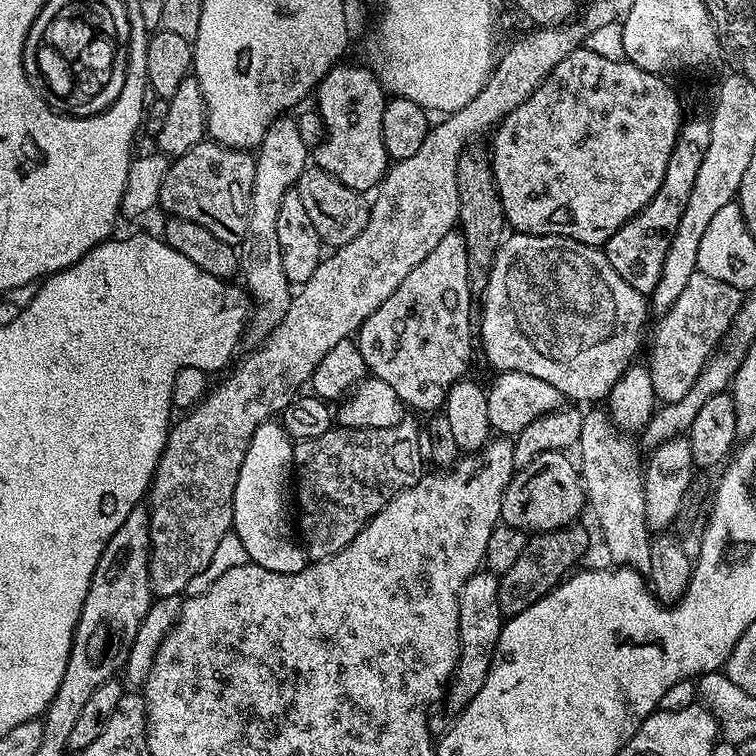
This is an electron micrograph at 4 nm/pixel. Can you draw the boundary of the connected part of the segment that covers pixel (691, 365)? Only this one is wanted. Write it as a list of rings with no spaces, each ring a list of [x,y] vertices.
[[[699,270],[690,282],[686,282],[686,290],[678,294],[678,302],[674,302],[674,306],[670,306],[670,310],[657,319],[660,321],[652,332],[652,349],[648,352],[646,363],[657,401],[665,404],[678,402],[678,398],[685,396],[690,386],[694,386],[730,322],[734,322],[741,299],[741,289],[726,286],[726,282],[718,282],[718,278],[710,278]]]

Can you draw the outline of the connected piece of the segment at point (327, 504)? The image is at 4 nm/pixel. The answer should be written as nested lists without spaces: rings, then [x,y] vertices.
[[[405,418],[398,421],[394,426],[386,426],[385,428],[341,428],[334,426],[329,432],[323,432],[309,440],[295,441],[292,449],[292,462],[294,465],[294,500],[298,505],[298,536],[303,543],[305,552],[308,554],[309,561],[325,560],[341,552],[403,488],[414,486],[420,481],[420,477],[425,475],[426,472],[426,467],[424,468],[426,456],[425,453],[420,451],[421,435],[421,429],[416,429],[415,422],[411,418]]]

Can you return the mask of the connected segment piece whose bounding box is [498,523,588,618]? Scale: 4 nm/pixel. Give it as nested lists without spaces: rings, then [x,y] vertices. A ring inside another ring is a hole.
[[[574,523],[566,528],[529,535],[528,545],[522,554],[518,554],[518,562],[514,562],[514,566],[499,577],[498,606],[501,616],[507,618],[522,614],[526,606],[534,606],[534,602],[541,600],[579,565],[576,563],[588,552],[588,532],[580,527],[579,523]]]

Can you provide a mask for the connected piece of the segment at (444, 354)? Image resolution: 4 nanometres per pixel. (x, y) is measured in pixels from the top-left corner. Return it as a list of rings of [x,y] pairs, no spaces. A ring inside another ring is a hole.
[[[453,230],[402,278],[402,286],[370,314],[362,322],[358,333],[360,353],[364,359],[364,367],[382,382],[387,382],[394,394],[409,409],[417,408],[423,414],[436,414],[443,409],[448,398],[450,386],[456,380],[463,380],[469,375],[468,363],[472,360],[472,344],[474,348],[474,297],[468,286],[468,259],[466,258],[466,242],[459,231]]]

